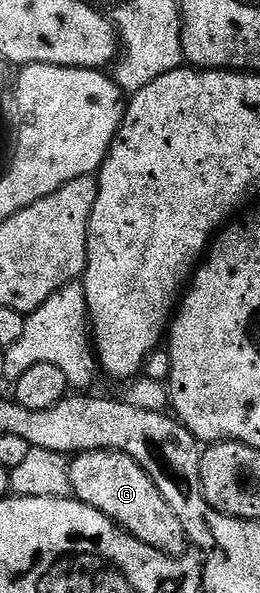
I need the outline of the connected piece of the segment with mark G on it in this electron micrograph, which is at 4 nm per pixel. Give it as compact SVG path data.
M83 451L69 460L73 498L84 505L104 513L114 524L139 539L144 545L156 549L173 559L182 559L186 547L191 546L176 513L168 509L168 501L160 497L160 489L152 485L152 477L119 451Z

